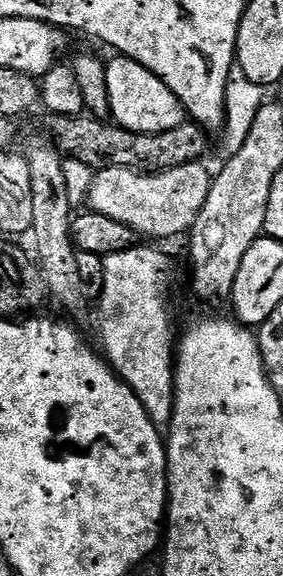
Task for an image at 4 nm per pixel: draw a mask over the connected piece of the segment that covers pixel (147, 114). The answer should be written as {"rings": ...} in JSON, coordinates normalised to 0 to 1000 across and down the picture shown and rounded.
{"rings":[[[428,94],[375,111],[392,203],[459,229],[576,229],[647,214],[643,179],[551,128]]]}

